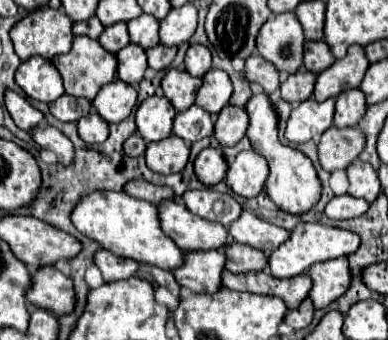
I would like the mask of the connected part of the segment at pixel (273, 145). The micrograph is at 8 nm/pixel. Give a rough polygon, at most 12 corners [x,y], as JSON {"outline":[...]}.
{"outline":[[268,95],[250,97],[246,135],[270,165],[266,193],[304,213],[322,193],[312,161],[280,143]]}

